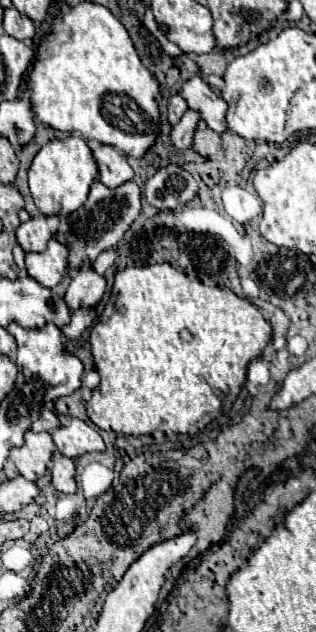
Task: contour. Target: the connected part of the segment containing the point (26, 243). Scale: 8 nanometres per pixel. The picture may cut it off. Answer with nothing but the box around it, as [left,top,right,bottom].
[17,216,57,252]

